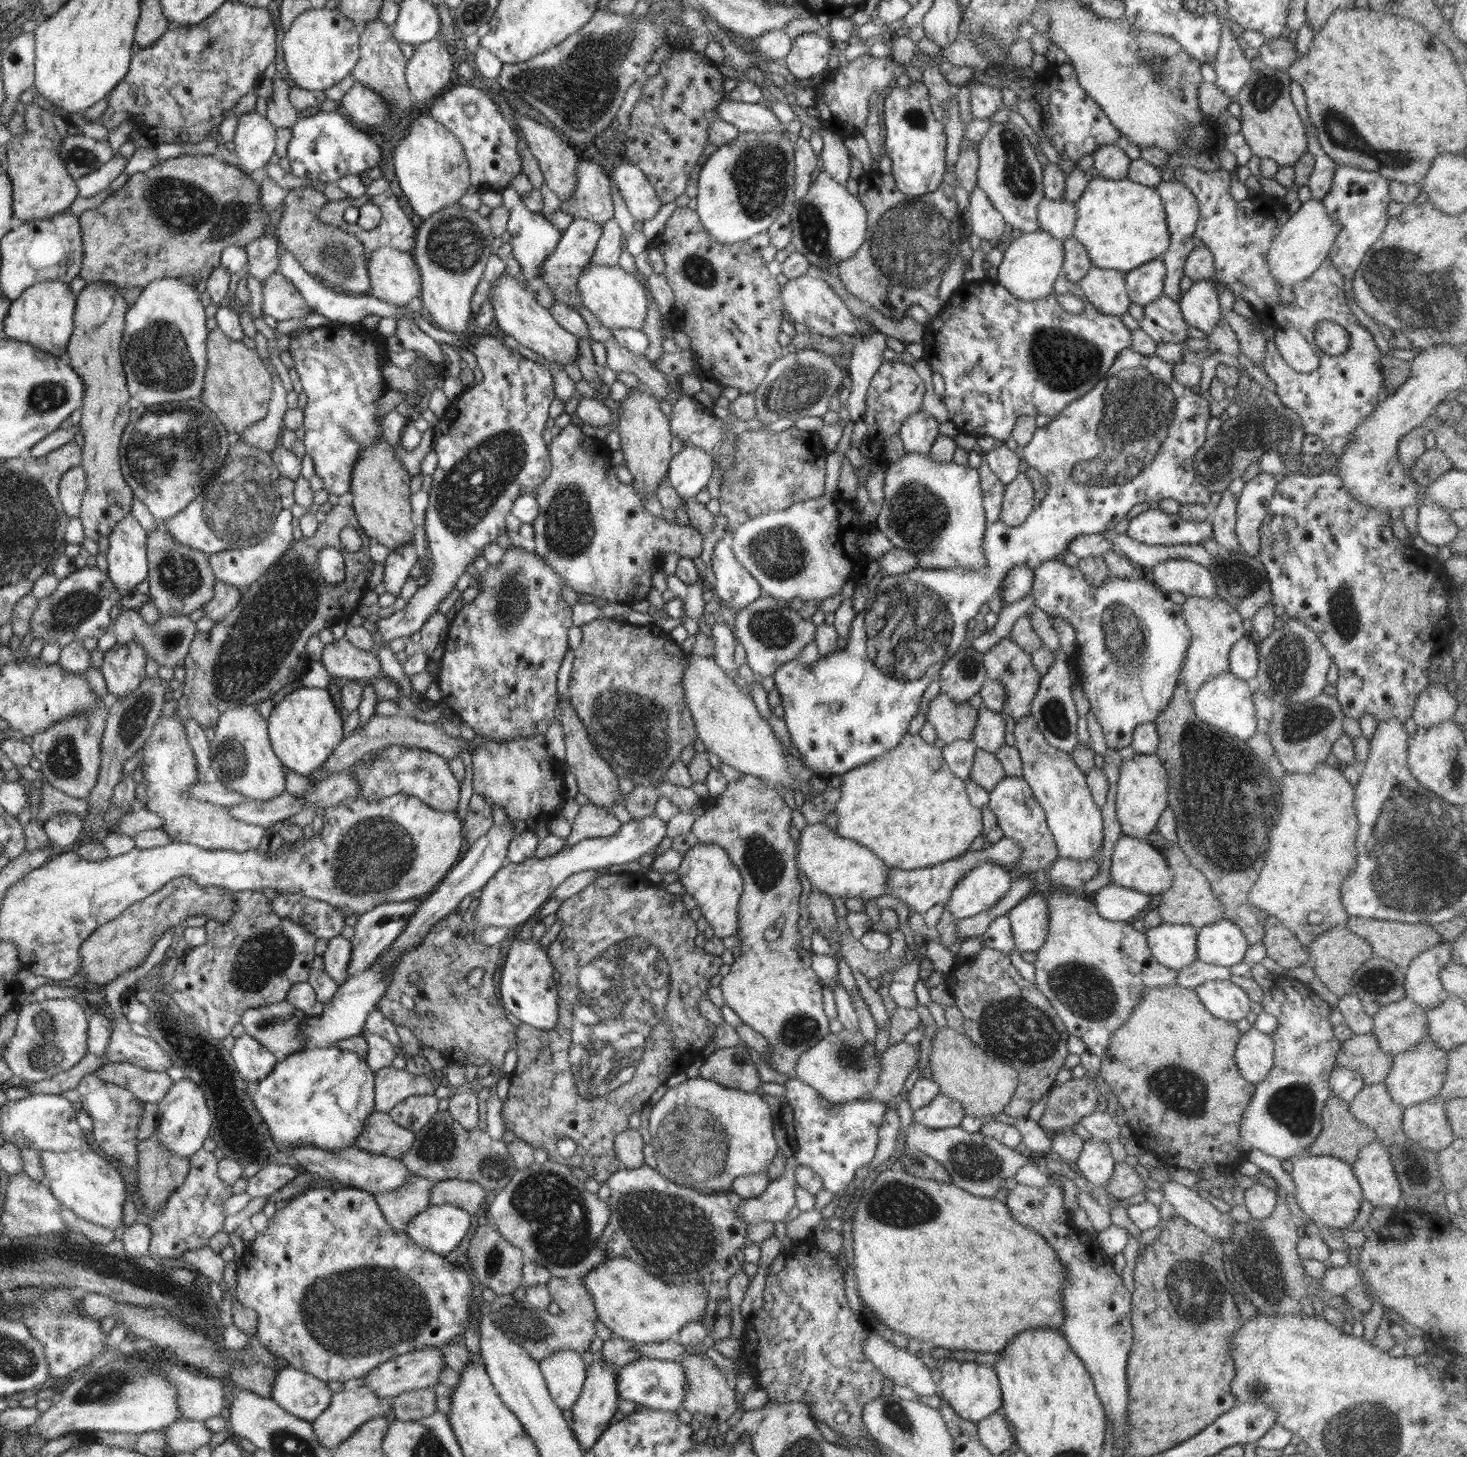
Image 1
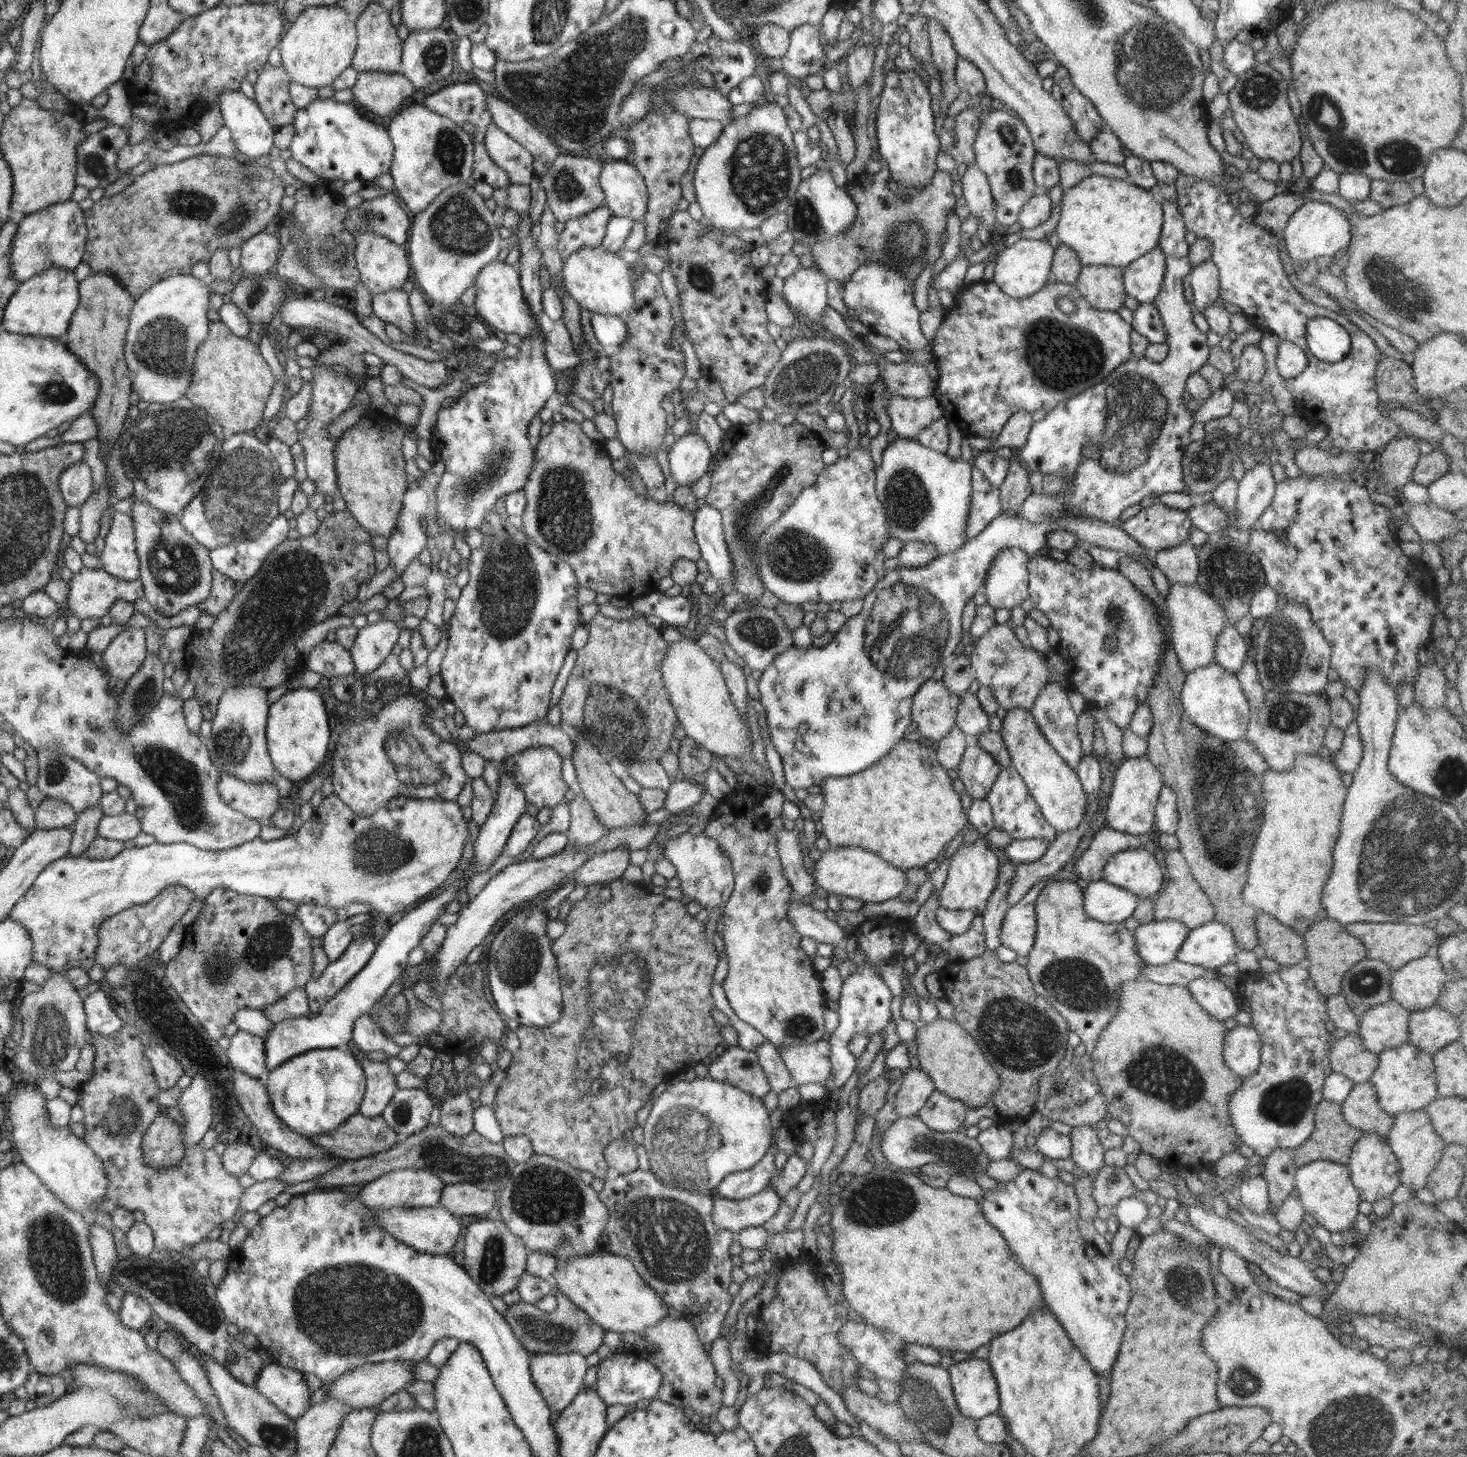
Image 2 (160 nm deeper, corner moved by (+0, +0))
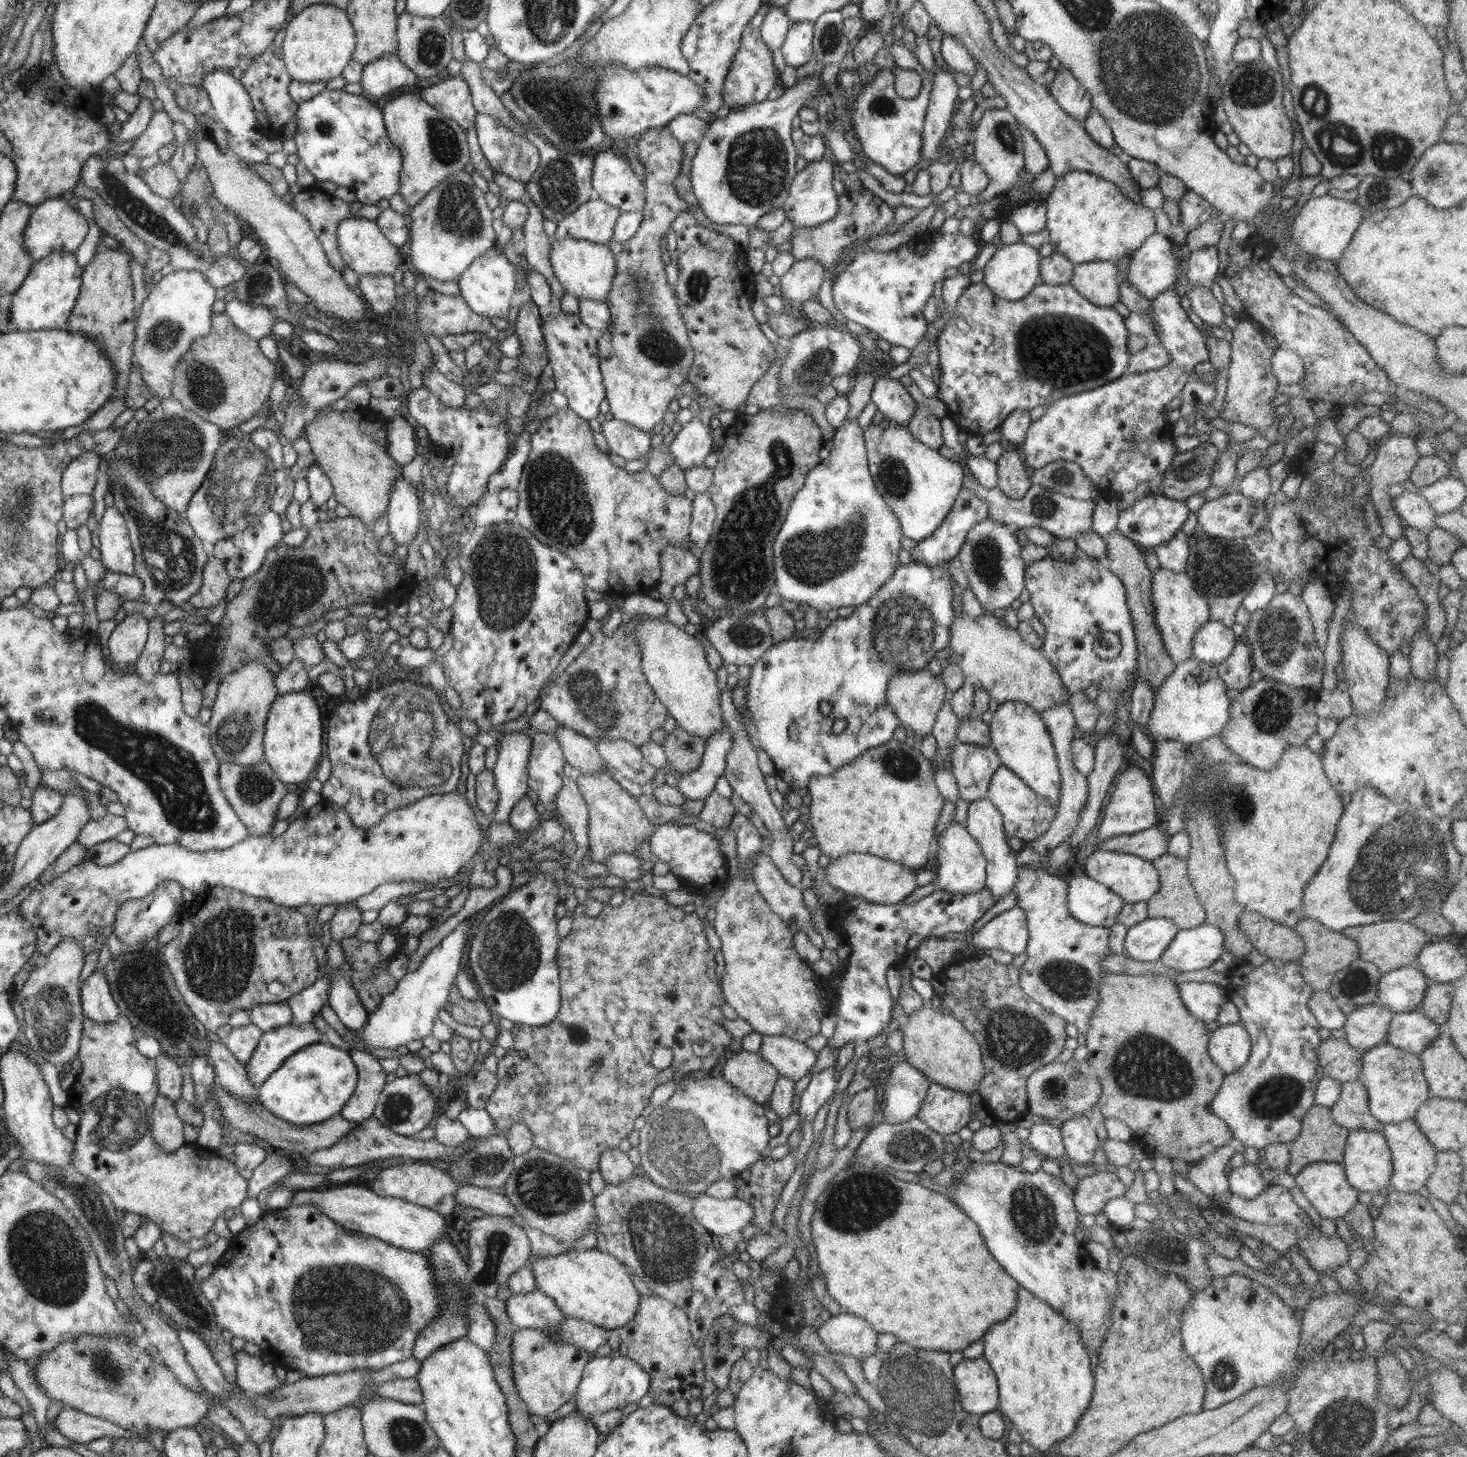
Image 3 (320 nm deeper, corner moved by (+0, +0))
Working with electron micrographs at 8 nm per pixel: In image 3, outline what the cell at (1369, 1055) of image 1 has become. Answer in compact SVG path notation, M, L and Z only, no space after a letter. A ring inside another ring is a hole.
M1326 1039L1317 1050L1321 1072L1340 1082L1356 1081L1361 1071L1362 1052L1342 1039Z

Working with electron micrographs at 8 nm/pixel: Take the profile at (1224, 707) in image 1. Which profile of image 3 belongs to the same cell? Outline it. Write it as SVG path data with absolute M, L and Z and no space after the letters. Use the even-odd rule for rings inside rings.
M1190 658L1176 664L1172 674L1159 686L1153 698L1153 709L1149 721L1143 726L1153 741L1168 740L1181 743L1200 743L1210 736L1218 736L1221 730L1228 726L1230 720L1231 700L1226 695L1226 685L1219 677L1214 664Z

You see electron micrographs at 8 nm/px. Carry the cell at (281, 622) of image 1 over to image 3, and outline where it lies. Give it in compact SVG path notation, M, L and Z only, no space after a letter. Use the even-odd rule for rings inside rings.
M358 517L318 521L307 530L307 536L299 546L278 543L267 552L260 570L242 581L239 594L228 601L223 619L214 626L210 635L216 640L212 654L216 654L219 644L224 647L218 677L206 679L201 690L202 706L210 709L219 682L250 659L265 664L273 676L278 675L282 668L268 655L268 648L272 640L284 637L289 628L312 626L330 610L372 602L393 607L408 598L412 590L408 582L402 582L404 575L407 573L399 559L394 554L382 554L379 539Z

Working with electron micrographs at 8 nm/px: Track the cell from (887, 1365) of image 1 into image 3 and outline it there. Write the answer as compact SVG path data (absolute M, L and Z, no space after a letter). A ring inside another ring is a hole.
M841 1312L838 1316L828 1318L828 1322L820 1326L817 1333L824 1346L830 1348L831 1351L855 1356L857 1359L872 1356L877 1350L878 1332L875 1332L866 1320L849 1313Z

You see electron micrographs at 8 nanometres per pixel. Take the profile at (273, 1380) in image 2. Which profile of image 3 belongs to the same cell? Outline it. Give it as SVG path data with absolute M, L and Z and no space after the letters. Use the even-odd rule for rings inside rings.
M240 1350L235 1354L237 1360L238 1378L236 1385L246 1392L246 1396L256 1398L270 1396L270 1392L284 1388L284 1384L275 1375L274 1365L264 1363L260 1358L251 1356Z

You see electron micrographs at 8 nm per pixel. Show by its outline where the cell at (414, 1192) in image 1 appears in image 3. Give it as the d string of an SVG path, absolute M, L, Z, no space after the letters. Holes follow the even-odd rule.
M405 1162L382 1169L372 1182L372 1190L384 1197L401 1198L420 1206L426 1206L450 1218L457 1204L458 1186L452 1177L443 1170L430 1164Z

